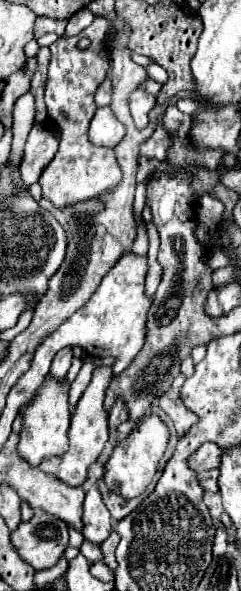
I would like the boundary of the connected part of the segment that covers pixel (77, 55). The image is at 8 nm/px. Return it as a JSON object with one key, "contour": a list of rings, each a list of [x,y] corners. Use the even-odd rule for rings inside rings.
{"contour":[[[94,18],[94,22],[72,38],[58,38],[50,50],[50,66],[48,66],[48,82],[46,82],[46,106],[48,118],[58,128],[60,148],[54,160],[44,168],[40,176],[42,196],[52,200],[54,206],[66,206],[80,200],[90,200],[92,196],[102,196],[112,190],[120,182],[120,168],[110,148],[92,148],[88,144],[88,120],[92,120],[92,112],[96,112],[94,92],[100,82],[106,78],[110,70],[110,50],[106,48],[106,38],[110,34],[110,22],[104,18]],[[88,38],[90,46],[86,50],[78,50],[78,40]]]}

